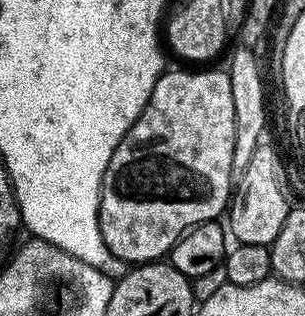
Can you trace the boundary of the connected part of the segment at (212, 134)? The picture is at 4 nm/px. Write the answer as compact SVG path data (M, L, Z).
M166 71L157 80L155 90L151 90L151 98L147 106L139 114L139 118L127 130L127 134L119 142L115 154L111 154L111 162L105 171L101 183L101 205L99 218L101 226L99 235L105 244L121 260L130 260L130 265L147 264L162 259L173 248L175 243L187 229L208 220L217 220L228 209L231 193L235 187L235 177L231 166L231 156L235 154L235 102L232 101L231 82L228 71L221 72L169 72Z

